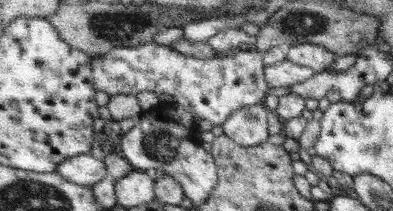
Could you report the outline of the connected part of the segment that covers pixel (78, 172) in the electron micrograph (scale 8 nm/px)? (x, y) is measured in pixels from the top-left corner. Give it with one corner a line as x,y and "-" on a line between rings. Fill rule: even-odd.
81,154
59,165
59,174
75,184
94,187
105,180
110,174
104,160
95,158
95,154

